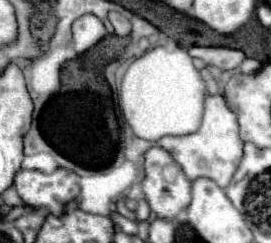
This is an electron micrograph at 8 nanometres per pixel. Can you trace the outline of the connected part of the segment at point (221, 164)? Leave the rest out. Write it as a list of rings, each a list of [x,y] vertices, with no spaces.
[[[205,94],[205,114],[197,132],[185,136],[165,136],[157,144],[173,156],[173,160],[183,168],[189,182],[195,182],[197,178],[209,178],[221,188],[231,182],[243,158],[243,140],[239,138],[237,114],[227,106],[221,94]]]

